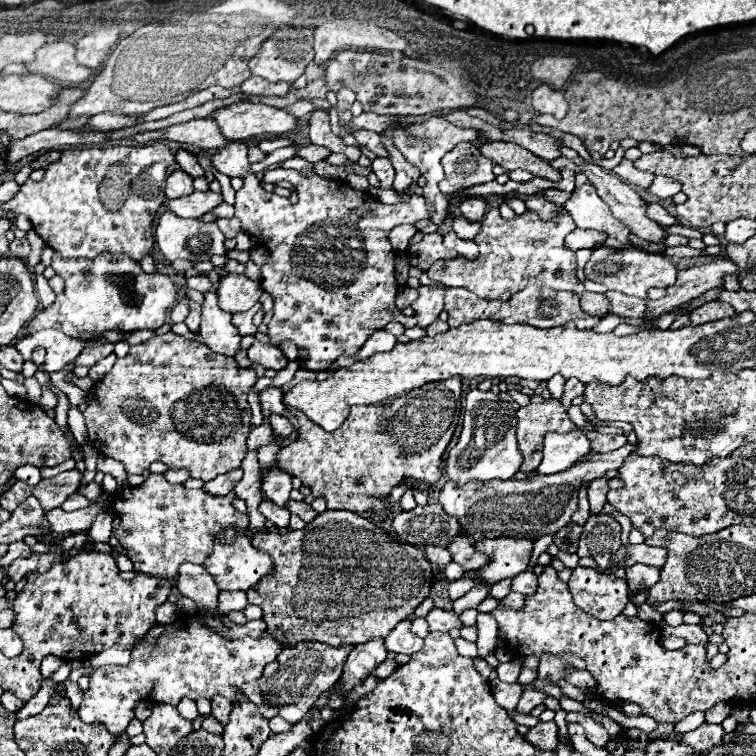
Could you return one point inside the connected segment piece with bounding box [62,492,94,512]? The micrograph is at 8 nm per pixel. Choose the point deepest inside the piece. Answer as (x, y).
(76, 501)

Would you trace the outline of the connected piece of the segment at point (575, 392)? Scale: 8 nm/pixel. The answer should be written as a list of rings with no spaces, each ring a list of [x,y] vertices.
[[[568,380],[568,382],[566,382],[564,396],[562,396],[562,404],[564,404],[566,408],[570,408],[570,406],[572,406],[572,400],[578,398],[578,396],[582,396],[582,394],[584,394],[584,384],[582,384],[580,380]]]

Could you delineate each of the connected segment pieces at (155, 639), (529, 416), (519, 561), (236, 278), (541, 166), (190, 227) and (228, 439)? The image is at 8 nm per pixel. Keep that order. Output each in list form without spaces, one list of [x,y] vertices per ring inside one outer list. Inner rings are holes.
[[[186,612],[182,614],[182,622],[174,622],[172,626],[156,624],[144,636],[140,646],[132,650],[128,666],[102,666],[94,670],[90,676],[90,688],[84,692],[78,708],[78,716],[86,724],[104,724],[112,736],[120,736],[134,718],[134,706],[140,700],[176,706],[182,698],[198,700],[202,696],[210,700],[220,694],[234,702],[236,692],[242,692],[258,706],[260,716],[270,720],[278,716],[278,708],[266,704],[258,678],[262,676],[264,666],[280,652],[282,646],[267,631],[259,639],[247,636],[228,640],[218,632],[212,632],[198,612]]]
[[[534,394],[530,404],[516,412],[516,418],[516,438],[522,452],[520,470],[526,474],[534,472],[542,460],[542,440],[546,432],[570,432],[576,428],[560,400],[544,400],[540,394]]]
[[[484,538],[474,544],[480,552],[490,556],[492,564],[486,566],[482,572],[470,572],[466,576],[474,580],[484,580],[486,584],[494,584],[504,578],[512,578],[528,568],[530,554],[532,554],[532,540],[526,538]]]
[[[226,272],[224,278],[220,280],[218,288],[218,298],[220,306],[226,312],[246,312],[250,310],[262,294],[262,288],[258,282],[250,280],[244,274],[232,274]]]
[[[486,142],[486,144],[480,144],[480,154],[490,158],[494,164],[502,166],[506,172],[512,172],[512,170],[518,170],[518,168],[524,168],[528,172],[532,172],[534,176],[540,176],[540,178],[546,178],[546,180],[552,180],[552,182],[558,182],[560,180],[560,172],[554,170],[550,166],[550,162],[534,156],[532,152],[516,146],[516,144],[510,144],[510,142]]]
[[[166,210],[156,228],[156,244],[168,262],[176,258],[198,262],[224,254],[224,234],[216,222],[186,220]]]
[[[174,332],[158,334],[146,344],[132,346],[124,358],[118,358],[114,368],[96,382],[86,398],[86,436],[88,442],[102,454],[124,464],[128,474],[144,474],[152,462],[162,462],[170,470],[188,470],[190,478],[204,482],[240,468],[246,456],[246,440],[250,432],[248,390],[256,384],[254,368],[240,368],[232,358],[226,364],[224,356],[212,354],[202,342],[186,340]]]

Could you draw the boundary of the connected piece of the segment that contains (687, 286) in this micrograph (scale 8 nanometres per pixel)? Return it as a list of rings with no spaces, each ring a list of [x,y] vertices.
[[[716,256],[714,260],[694,266],[688,270],[678,272],[676,284],[666,290],[666,296],[660,300],[648,300],[648,318],[658,318],[664,312],[670,312],[672,308],[702,296],[704,292],[722,286],[722,278],[726,274],[738,274],[738,266],[730,258]]]

